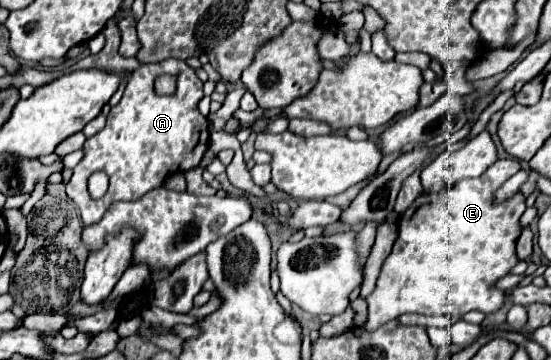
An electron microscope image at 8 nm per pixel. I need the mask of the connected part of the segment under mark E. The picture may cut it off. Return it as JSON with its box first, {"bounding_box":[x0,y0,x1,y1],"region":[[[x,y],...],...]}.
{"bounding_box":[360,158,526,330],"region":[[[516,158],[496,160],[482,176],[466,178],[456,182],[452,188],[438,194],[420,194],[414,204],[400,214],[398,220],[398,238],[390,256],[386,258],[380,278],[376,282],[376,290],[366,298],[368,302],[368,318],[360,326],[364,330],[376,330],[390,320],[396,320],[404,312],[416,314],[446,314],[460,320],[470,310],[480,310],[484,314],[498,312],[504,306],[506,294],[496,286],[496,282],[510,274],[510,270],[518,264],[516,240],[520,238],[520,218],[526,210],[526,198],[522,192],[512,194],[504,202],[494,200],[494,192],[520,170],[520,162]]]}

